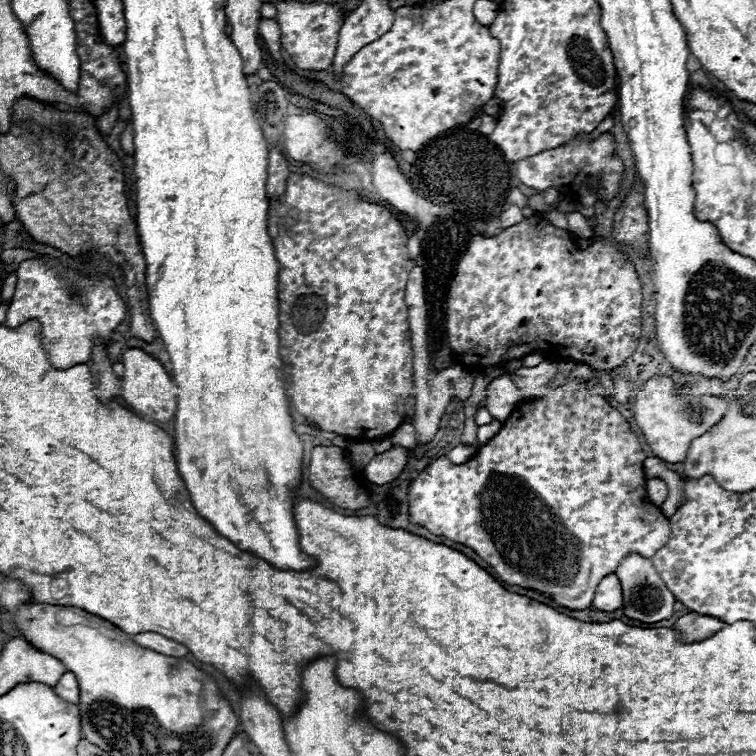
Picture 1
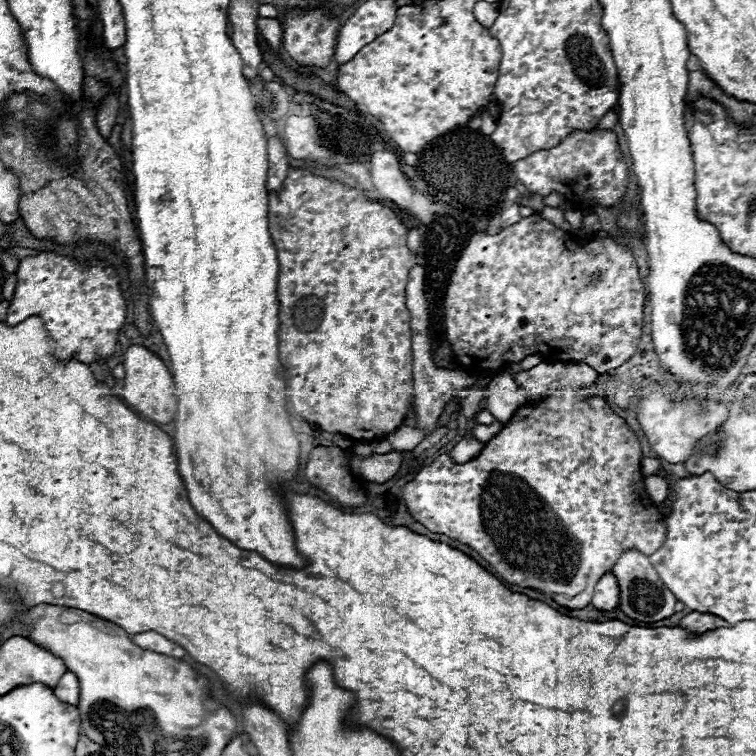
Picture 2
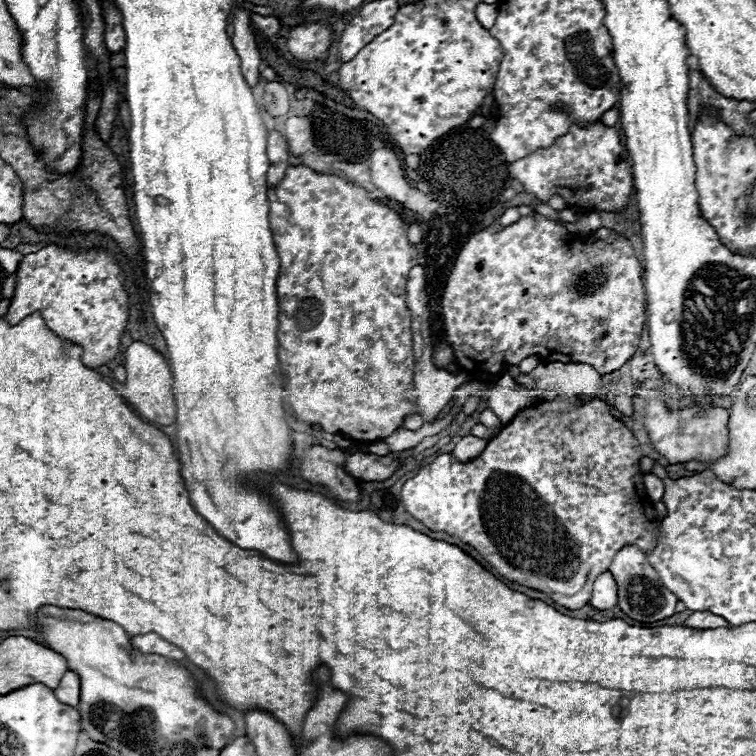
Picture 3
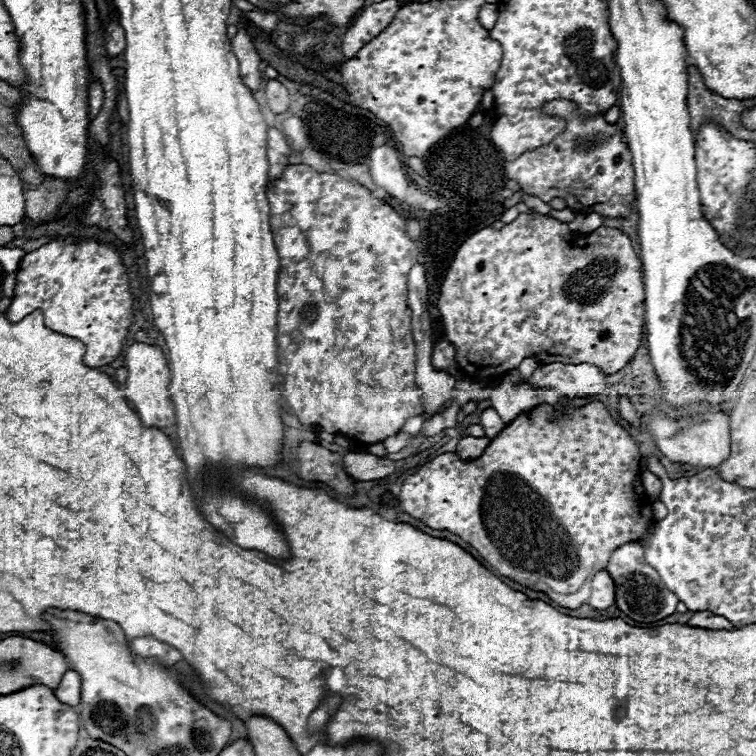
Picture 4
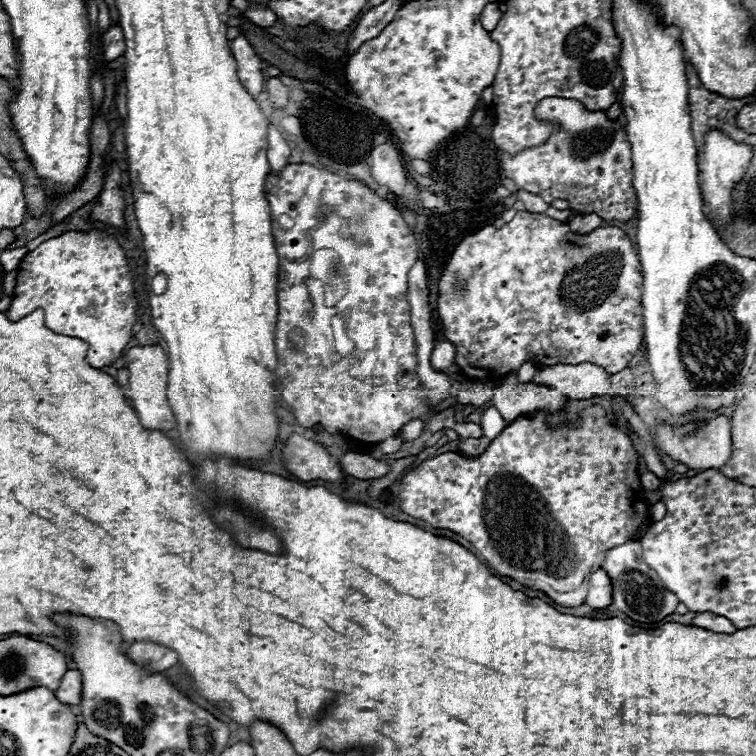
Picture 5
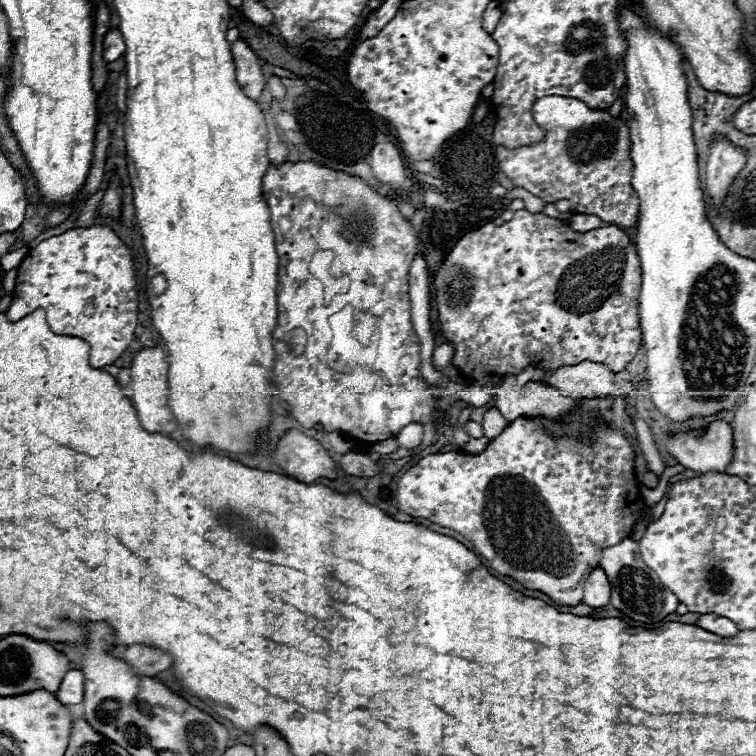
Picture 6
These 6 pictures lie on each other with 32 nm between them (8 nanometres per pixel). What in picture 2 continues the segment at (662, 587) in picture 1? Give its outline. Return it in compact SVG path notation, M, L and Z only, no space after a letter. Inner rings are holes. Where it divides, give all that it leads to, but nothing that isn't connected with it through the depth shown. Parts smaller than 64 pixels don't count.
M626 550L620 554L620 558L616 560L616 564L612 566L612 574L618 580L620 586L620 610L640 622L658 622L664 618L670 618L674 614L674 606L676 606L676 596L662 584L662 580L658 578L654 566L650 564L650 560L638 552L638 550Z

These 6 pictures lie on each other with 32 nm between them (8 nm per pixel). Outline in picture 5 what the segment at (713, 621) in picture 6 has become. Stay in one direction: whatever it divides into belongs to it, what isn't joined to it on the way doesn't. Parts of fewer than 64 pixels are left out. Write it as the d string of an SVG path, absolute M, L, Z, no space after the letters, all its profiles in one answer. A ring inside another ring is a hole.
M710 612L698 614L698 616L692 620L692 624L698 626L698 628L704 628L704 630L718 632L718 634L734 634L734 632L736 632L736 626L734 626L730 620L726 620L724 616L710 614Z

